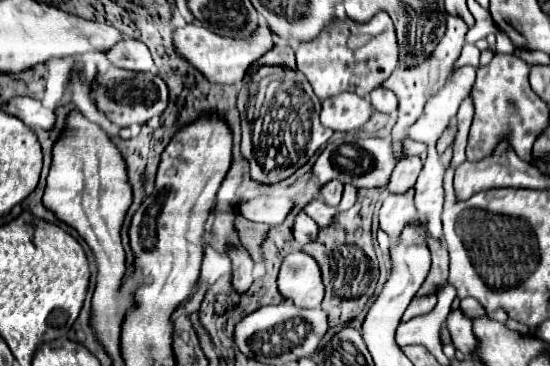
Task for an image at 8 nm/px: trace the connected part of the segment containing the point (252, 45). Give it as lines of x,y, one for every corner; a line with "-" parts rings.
188,24
188,26
176,30
174,44
176,44
176,50
182,54
182,58
186,58
202,74
206,74
206,78
210,78
210,82
236,84
236,80
240,82
246,76
246,70
258,58
262,58
266,52
270,52
276,46
274,38
276,38
276,34
268,28
268,24
258,26
250,38
226,38
226,36
218,36
206,28
200,28
196,24

